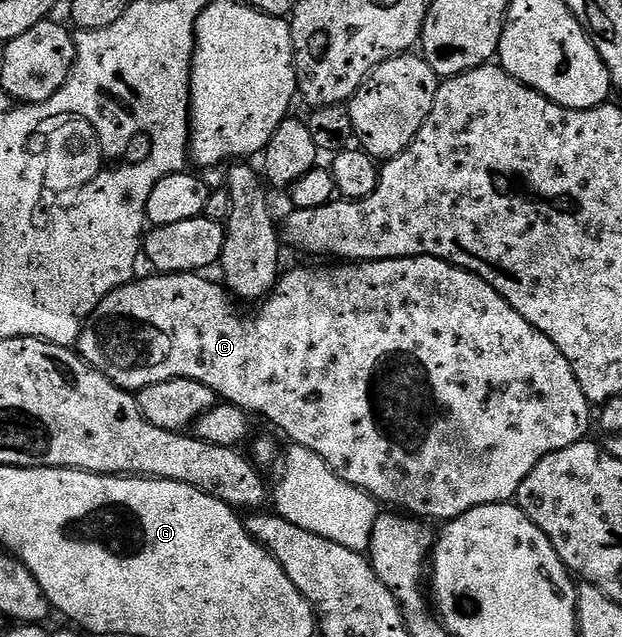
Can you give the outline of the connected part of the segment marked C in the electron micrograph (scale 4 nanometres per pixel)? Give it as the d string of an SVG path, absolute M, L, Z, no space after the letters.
M405 257L404 259L388 259L387 261L364 261L361 263L346 263L341 267L343 269L294 269L291 273L283 272L276 288L269 297L261 302L260 308L262 310L251 321L245 321L234 310L235 298L219 282L218 286L216 282L209 281L206 278L209 276L202 273L159 273L157 275L149 275L150 277L144 278L143 281L135 279L128 285L121 285L99 303L96 311L90 316L90 320L82 327L82 333L78 336L76 352L91 367L103 373L108 380L119 385L121 389L137 391L148 387L152 383L164 383L177 377L192 379L196 383L204 383L223 402L245 409L251 415L259 413L260 416L267 417L276 428L283 429L291 437L289 440L293 444L300 447L308 447L308 451L316 451L316 455L320 455L320 459L324 459L328 463L330 470L336 475L340 475L340 479L360 487L383 506L395 505L398 508L395 510L401 511L403 514L413 515L418 519L429 519L431 522L438 521L437 523L453 521L455 517L464 515L476 507L513 502L517 498L520 483L524 483L524 479L528 479L528 475L534 470L536 463L540 463L540 459L544 459L564 447L572 447L577 441L583 440L589 434L586 432L590 429L590 421L592 425L592 406L590 400L584 395L584 391L580 391L580 383L576 383L576 375L572 375L572 367L568 363L568 359L564 359L564 355L560 355L556 343L552 343L552 339L548 339L548 335L536 331L536 327L532 327L532 323L528 323L528 319L524 319L524 315L520 315L520 311L516 311L510 306L493 287L488 283L484 283L484 279L480 279L452 263L441 261L435 257Z

